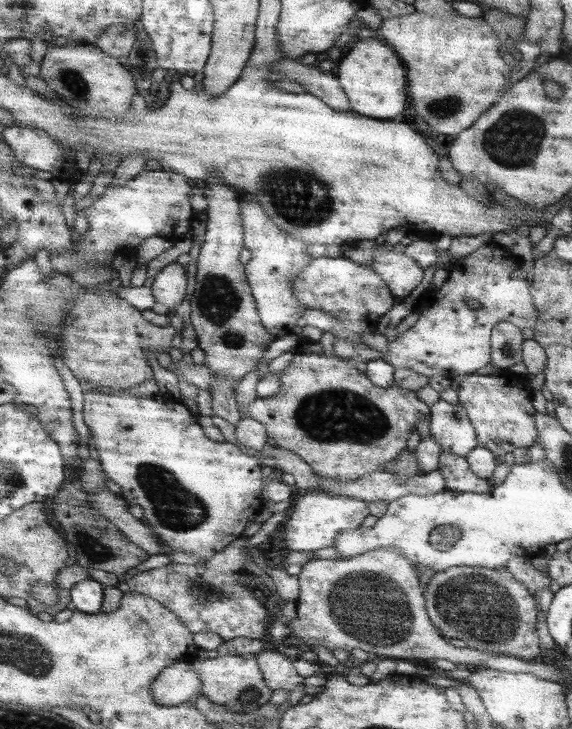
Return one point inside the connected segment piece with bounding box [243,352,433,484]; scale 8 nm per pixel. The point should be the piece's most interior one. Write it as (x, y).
(312, 416)

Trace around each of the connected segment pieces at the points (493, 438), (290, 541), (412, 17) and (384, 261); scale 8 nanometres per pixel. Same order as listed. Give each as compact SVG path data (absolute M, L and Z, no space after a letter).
M455 376L459 382L459 398L467 408L471 422L477 430L477 444L491 452L495 458L503 458L515 448L531 448L537 432L535 412L531 408L531 398L525 390L509 386L505 378L497 376Z
M321 490L317 492L307 492L295 502L293 514L285 522L285 544L289 550L297 552L311 552L311 550L321 550L321 548L333 548L339 534L345 530L361 528L363 520L369 516L369 502L357 500L357 498L347 498L347 496L333 496L325 494Z
M415 12L401 18L389 18L381 24L379 38L385 38L407 66L409 96L415 110L431 126L433 136L459 136L473 128L481 112L487 112L493 102L507 94L511 66L505 64L505 50L499 48L501 36L487 22L475 22L465 14L449 14L445 20L425 12Z
M401 248L381 252L373 264L373 270L389 284L393 294L401 298L409 296L425 276L425 268Z

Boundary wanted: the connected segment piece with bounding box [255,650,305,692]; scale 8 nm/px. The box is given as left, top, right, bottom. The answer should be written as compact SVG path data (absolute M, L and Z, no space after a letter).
M265 650L263 654L255 656L261 664L261 670L265 672L265 680L273 690L295 690L295 686L303 684L305 678L295 672L291 666L291 660L279 652L279 650Z

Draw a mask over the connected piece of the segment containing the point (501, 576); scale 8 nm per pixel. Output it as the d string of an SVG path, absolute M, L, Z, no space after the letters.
M451 568L449 572L431 578L425 594L433 624L449 640L465 640L469 648L495 656L531 660L539 654L535 636L535 598L529 596L527 588L513 580L505 568Z

